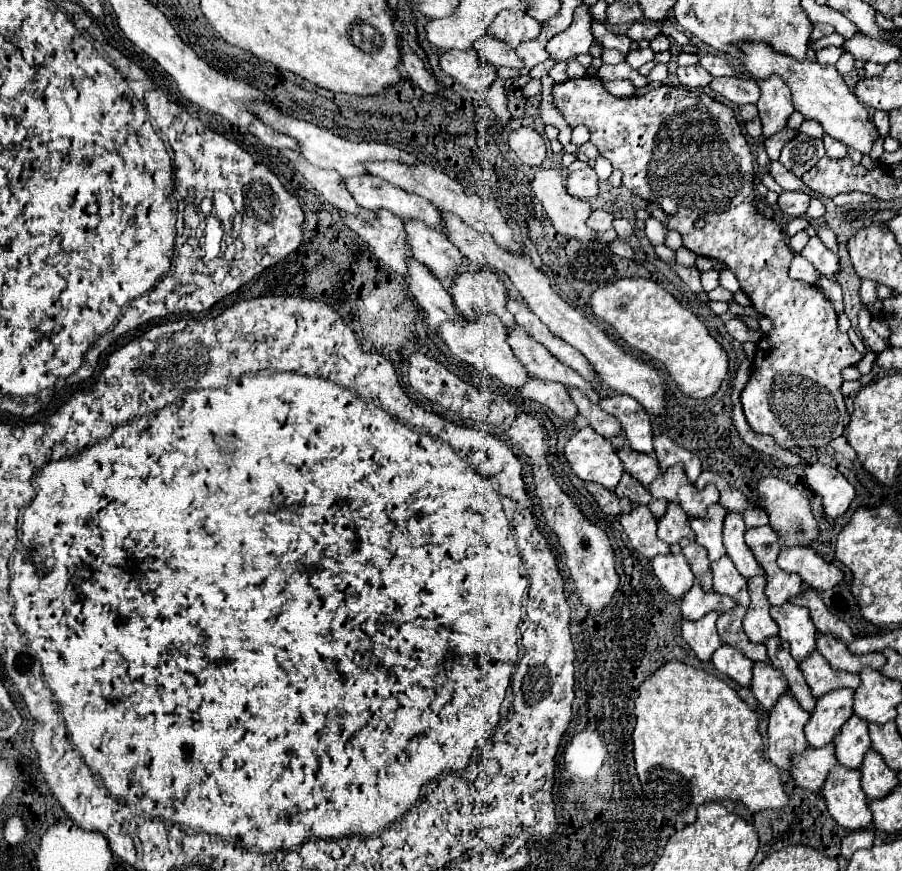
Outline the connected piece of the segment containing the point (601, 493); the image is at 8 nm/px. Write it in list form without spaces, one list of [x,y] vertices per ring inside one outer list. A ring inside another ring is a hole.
[[[586,483],[586,485],[588,485],[588,491],[592,493],[592,497],[596,499],[596,503],[600,505],[600,509],[602,509],[604,513],[614,515],[614,517],[618,517],[618,515],[622,515],[622,513],[630,513],[632,505],[630,505],[628,499],[616,497],[616,493],[604,489],[604,487],[598,485],[598,483]]]

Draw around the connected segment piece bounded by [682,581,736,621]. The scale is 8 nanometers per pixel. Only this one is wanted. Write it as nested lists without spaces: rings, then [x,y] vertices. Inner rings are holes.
[[[696,581],[694,587],[682,599],[682,615],[688,621],[698,621],[710,611],[726,613],[726,609],[734,609],[734,605],[736,603],[734,603],[732,597],[724,597],[724,595],[714,593],[714,591],[704,593],[702,587],[698,585],[698,581]]]

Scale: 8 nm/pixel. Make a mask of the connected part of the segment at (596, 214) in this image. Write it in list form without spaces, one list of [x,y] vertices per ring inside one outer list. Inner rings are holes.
[[[596,209],[588,217],[588,227],[594,231],[608,231],[608,229],[612,229],[612,221],[614,221],[614,215],[610,211]]]

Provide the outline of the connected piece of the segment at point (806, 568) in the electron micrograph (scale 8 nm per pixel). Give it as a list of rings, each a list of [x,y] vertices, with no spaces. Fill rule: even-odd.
[[[782,547],[778,565],[788,573],[798,573],[802,581],[816,591],[828,591],[844,581],[844,573],[832,563],[826,563],[814,549]]]

